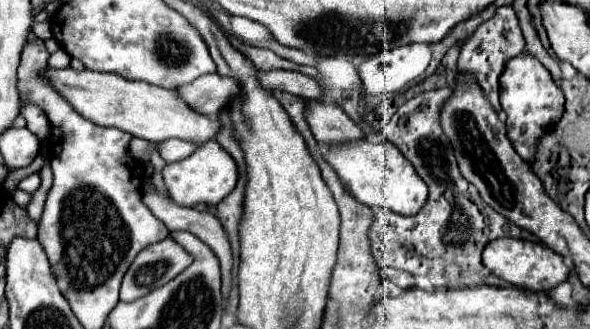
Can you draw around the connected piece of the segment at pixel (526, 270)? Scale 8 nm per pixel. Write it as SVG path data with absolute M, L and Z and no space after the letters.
M510 237L490 241L490 245L486 245L486 249L482 251L482 263L490 269L490 273L498 275L506 283L528 291L550 291L556 285L564 283L570 273L568 265L564 263L564 257L554 253L550 247L542 243L510 239Z

